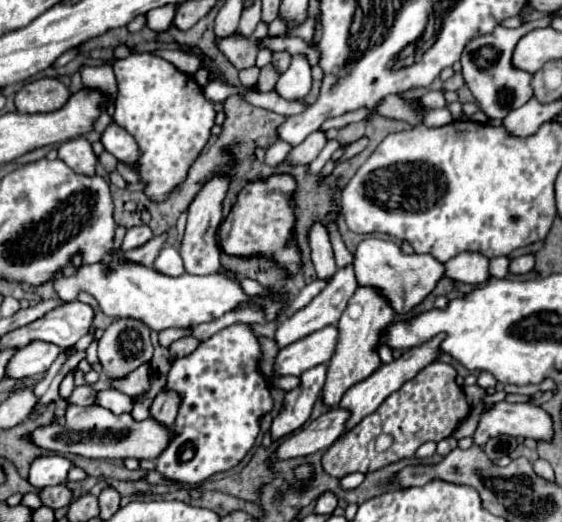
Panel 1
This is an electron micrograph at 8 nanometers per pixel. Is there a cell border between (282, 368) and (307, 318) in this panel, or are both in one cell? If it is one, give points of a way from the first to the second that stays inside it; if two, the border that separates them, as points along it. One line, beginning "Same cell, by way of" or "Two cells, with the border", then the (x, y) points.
Two cells, with the border (281, 348), (290, 346), (293, 342), (298, 342), (301, 338), (307, 337), (309, 334), (323, 329), (325, 326), (337, 325)

